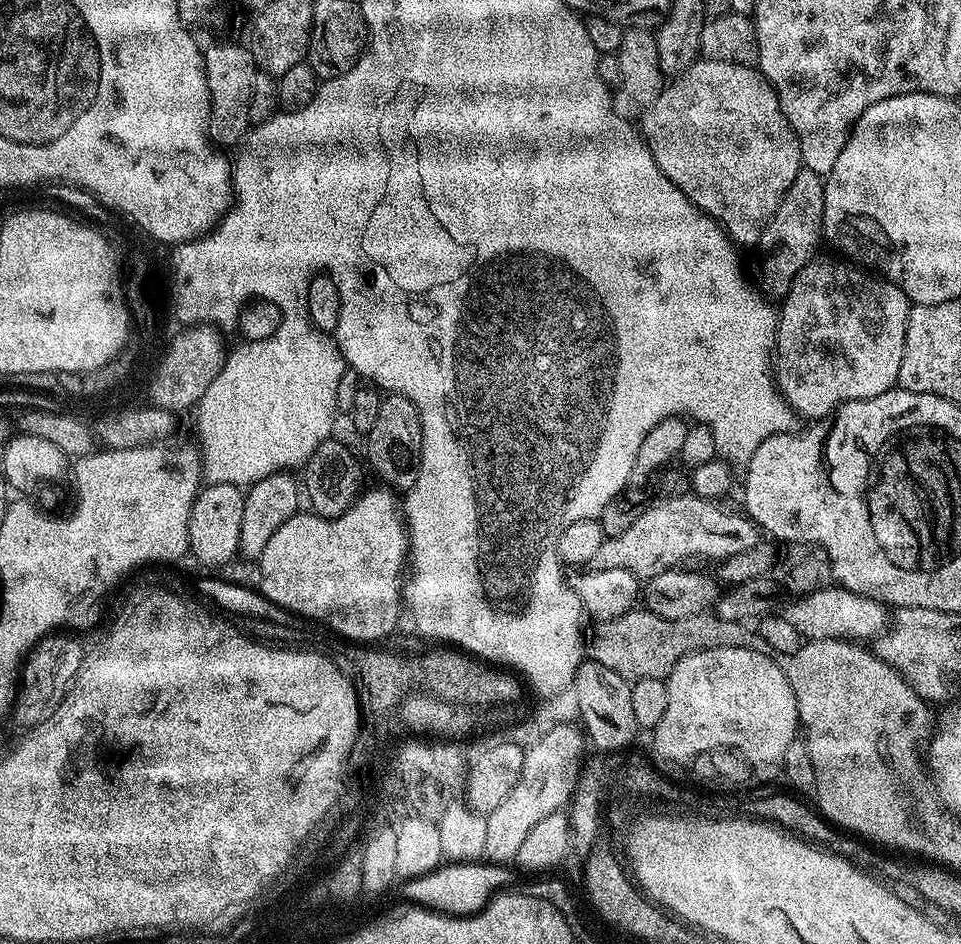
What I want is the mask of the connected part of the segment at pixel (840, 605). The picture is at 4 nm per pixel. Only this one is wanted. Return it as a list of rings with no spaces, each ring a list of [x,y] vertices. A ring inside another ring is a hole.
[[[827,586],[810,593],[809,596],[799,597],[793,601],[782,614],[794,630],[805,641],[810,640],[850,640],[853,642],[875,641],[889,627],[890,612],[877,600],[866,598],[862,594],[854,594],[839,586]]]

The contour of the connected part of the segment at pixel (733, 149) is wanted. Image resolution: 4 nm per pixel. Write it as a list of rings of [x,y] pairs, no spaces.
[[[707,58],[697,60],[694,66],[690,66],[690,70],[686,70],[686,74],[675,77],[664,88],[658,96],[658,100],[646,110],[644,116],[640,117],[638,128],[648,144],[654,162],[658,162],[658,170],[662,170],[662,174],[666,174],[666,178],[670,178],[670,182],[674,182],[674,186],[678,186],[678,190],[682,190],[682,194],[686,194],[686,198],[690,198],[694,207],[701,208],[710,219],[715,220],[724,229],[728,239],[737,246],[743,246],[743,244],[759,245],[770,218],[774,218],[782,198],[786,198],[786,190],[790,190],[790,182],[794,182],[794,178],[798,178],[802,167],[798,138],[794,134],[786,114],[782,114],[778,94],[773,90],[772,83],[756,66],[747,68],[734,62],[718,62]]]

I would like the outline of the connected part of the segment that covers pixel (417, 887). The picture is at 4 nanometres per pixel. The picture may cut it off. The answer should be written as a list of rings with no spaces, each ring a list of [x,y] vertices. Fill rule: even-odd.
[[[452,862],[439,865],[434,871],[426,875],[407,879],[402,888],[403,896],[429,911],[439,912],[441,915],[452,915],[463,918],[475,915],[493,899],[496,888],[506,885],[512,878],[507,865],[491,862]],[[484,863],[484,864],[480,864]]]

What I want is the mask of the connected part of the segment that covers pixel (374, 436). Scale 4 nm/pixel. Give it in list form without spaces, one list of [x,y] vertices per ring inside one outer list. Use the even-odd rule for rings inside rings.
[[[385,395],[380,402],[378,418],[366,434],[368,460],[381,476],[383,483],[393,490],[407,490],[418,482],[422,462],[422,422],[414,402],[405,396]]]

